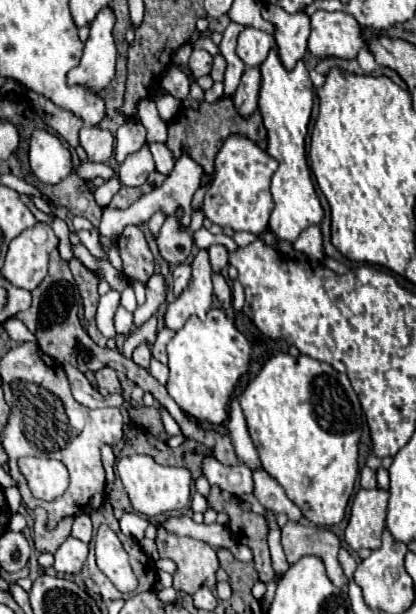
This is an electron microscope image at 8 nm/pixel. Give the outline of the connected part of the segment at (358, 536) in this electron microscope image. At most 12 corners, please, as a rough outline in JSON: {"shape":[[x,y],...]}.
{"shape":[[389,490],[357,492],[345,540],[381,546]]}

